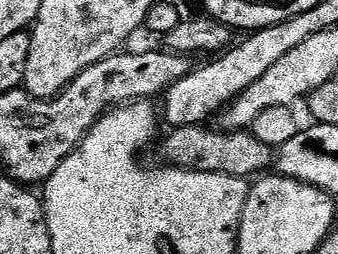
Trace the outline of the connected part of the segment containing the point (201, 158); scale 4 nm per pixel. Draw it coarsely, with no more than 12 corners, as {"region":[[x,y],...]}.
{"region":[[168,129],[162,161],[178,170],[259,176],[272,147],[247,130]]}

